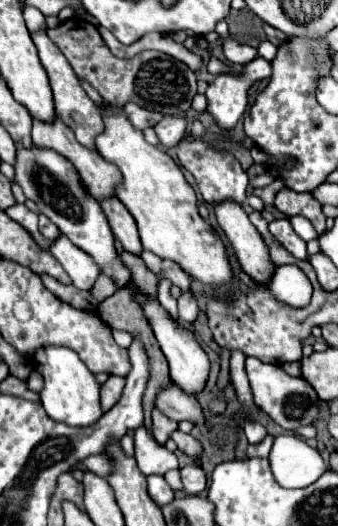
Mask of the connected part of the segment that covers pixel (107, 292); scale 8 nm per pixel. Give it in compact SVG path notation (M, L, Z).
M100 273L90 292L92 296L100 303L113 295L116 292L116 287L110 278L103 273Z

